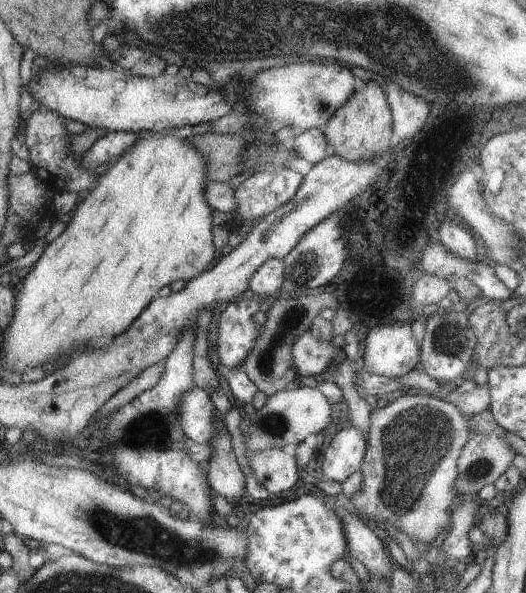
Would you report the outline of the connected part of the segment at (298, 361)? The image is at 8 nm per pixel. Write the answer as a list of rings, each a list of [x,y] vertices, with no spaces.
[[[311,330],[293,341],[291,357],[297,376],[311,377],[328,370],[336,357],[336,351],[330,343],[317,341]]]

